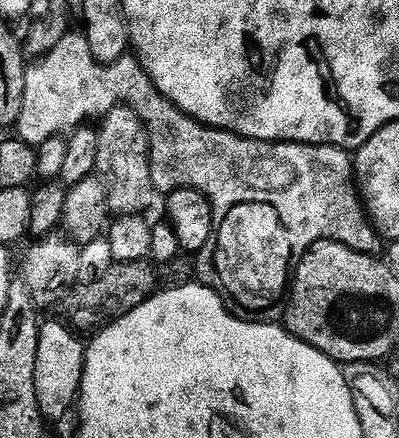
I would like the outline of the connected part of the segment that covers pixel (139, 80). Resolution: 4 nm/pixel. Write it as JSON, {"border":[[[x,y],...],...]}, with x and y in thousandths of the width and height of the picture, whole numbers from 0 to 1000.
{"border":[[[206,73],[163,78],[150,100],[130,110],[130,119],[68,148],[60,240],[40,306],[73,333],[93,338],[123,317],[195,297],[201,283],[231,281],[226,276],[233,269],[263,269],[293,242],[326,242],[341,265],[366,281],[366,308],[376,313],[376,390],[388,436],[414,447],[434,434],[496,434],[526,459],[539,509],[554,514],[539,523],[529,553],[491,582],[491,635],[504,651],[554,671],[566,696],[596,724],[619,731],[664,728],[667,715],[697,687],[709,687],[747,596],[777,573],[782,557],[802,548],[850,553],[905,580],[947,584],[960,578],[960,546],[902,459],[887,374],[870,345],[847,333],[782,333],[772,324],[654,324],[639,315],[607,315],[579,297],[509,288],[431,240],[386,199],[343,130],[313,128],[288,144],[246,144]]]}

